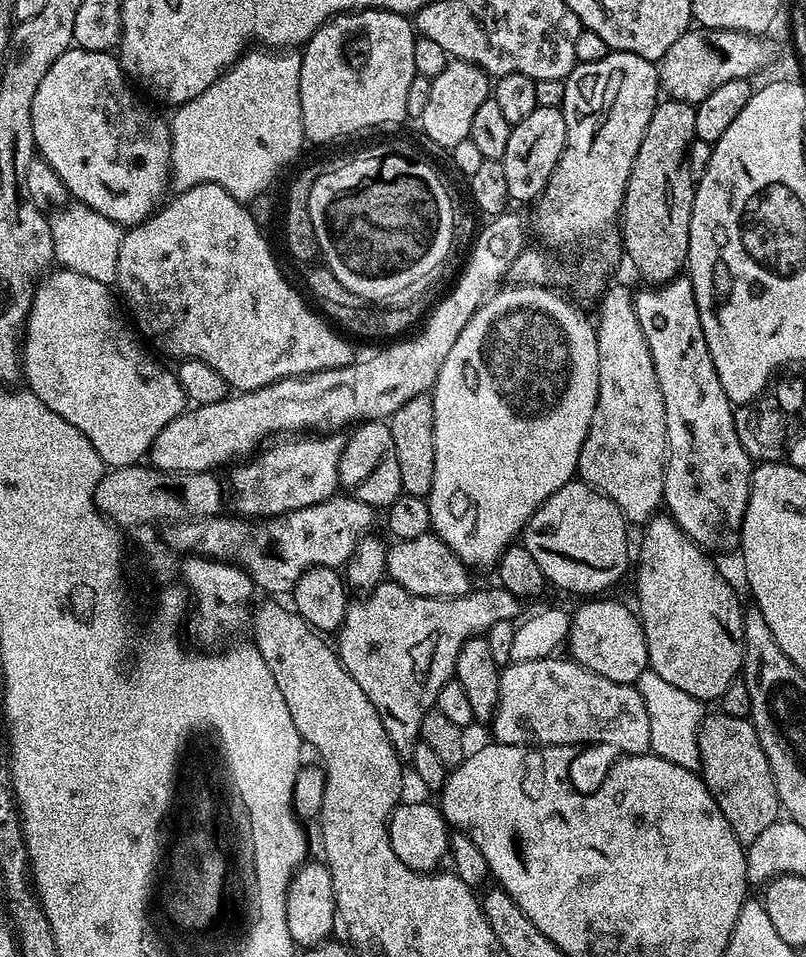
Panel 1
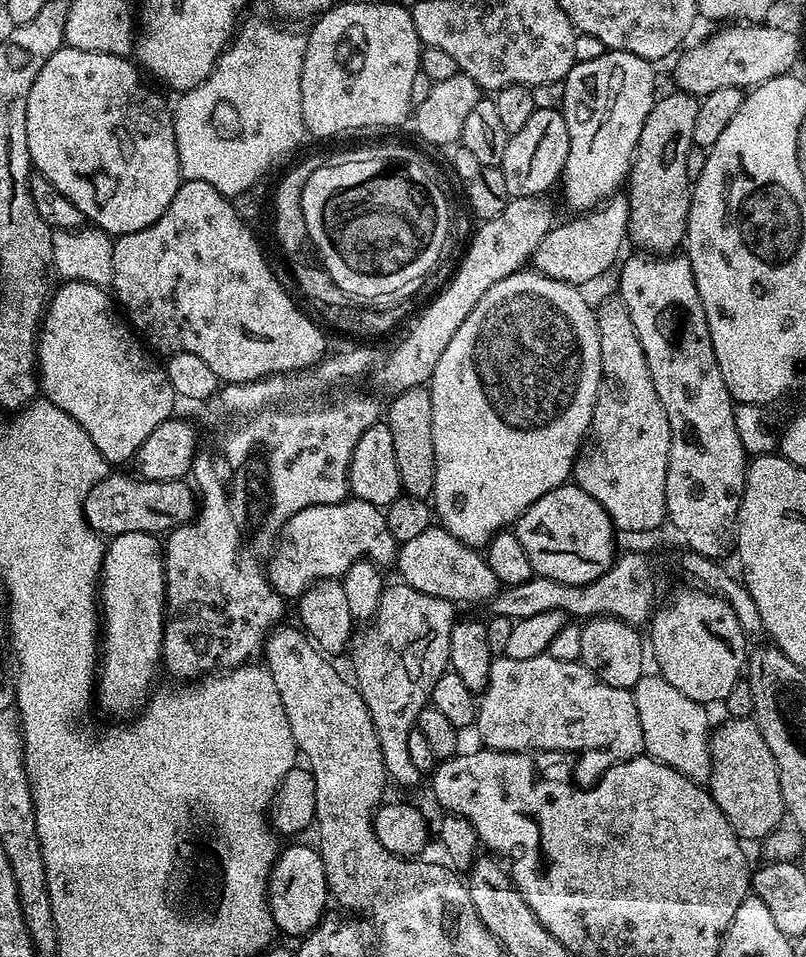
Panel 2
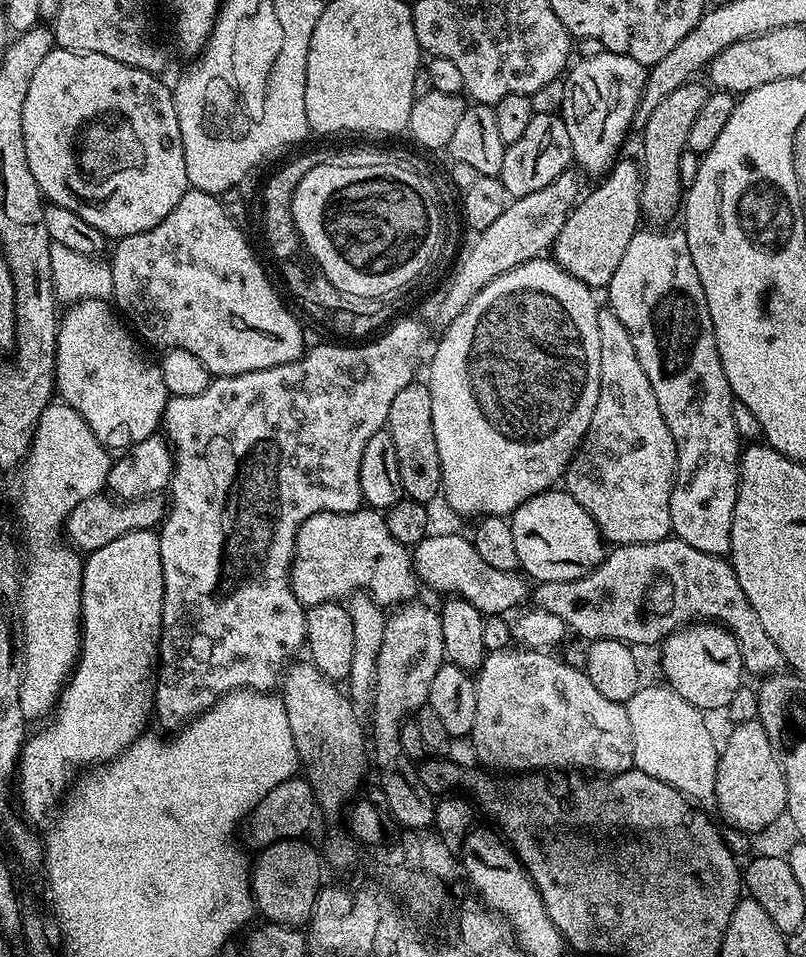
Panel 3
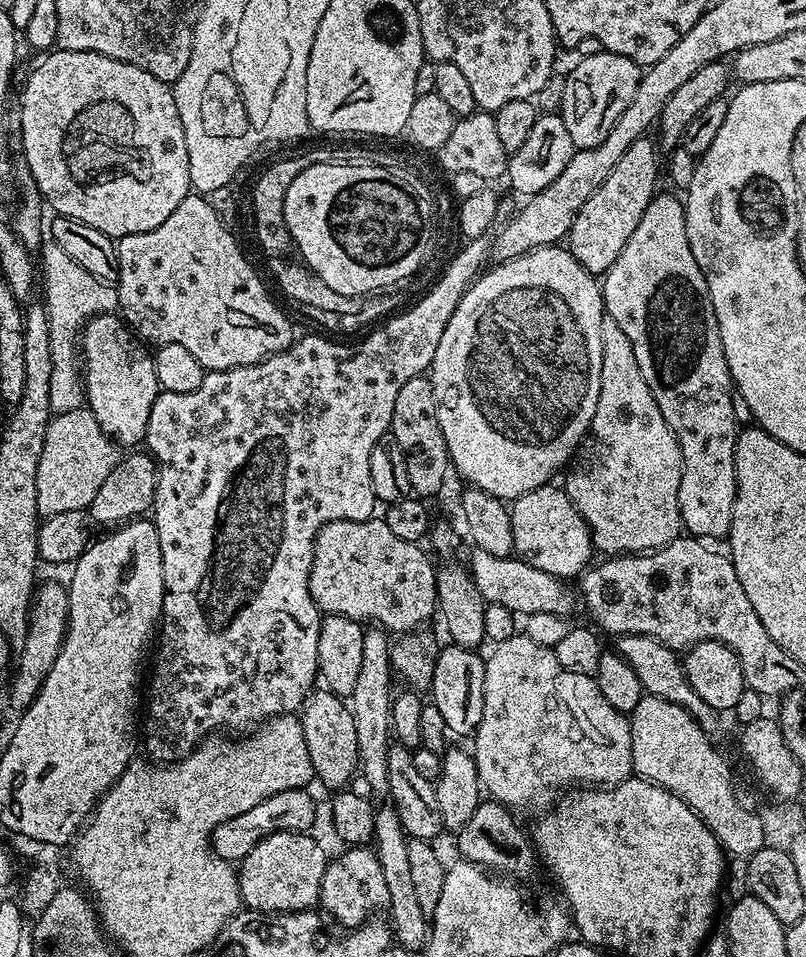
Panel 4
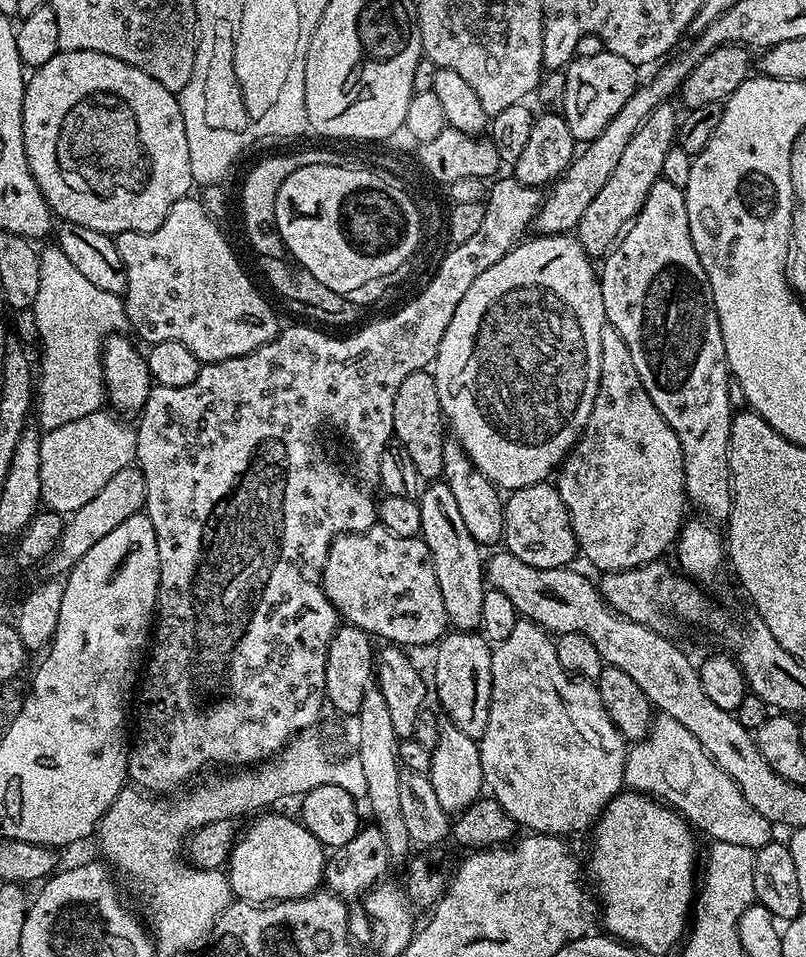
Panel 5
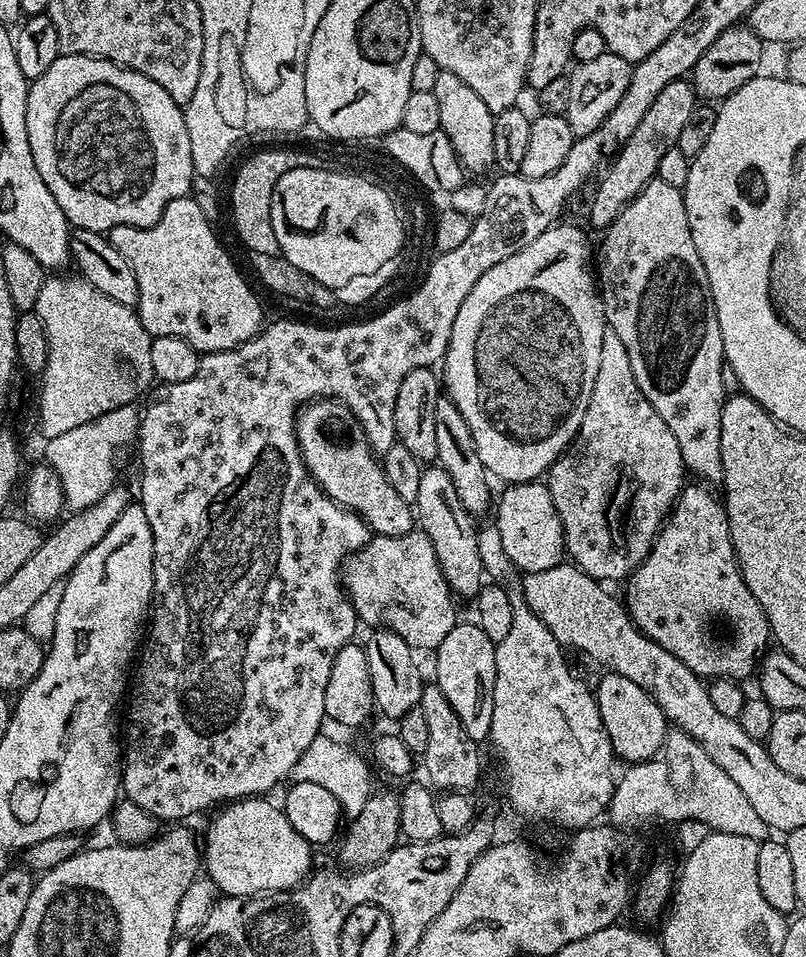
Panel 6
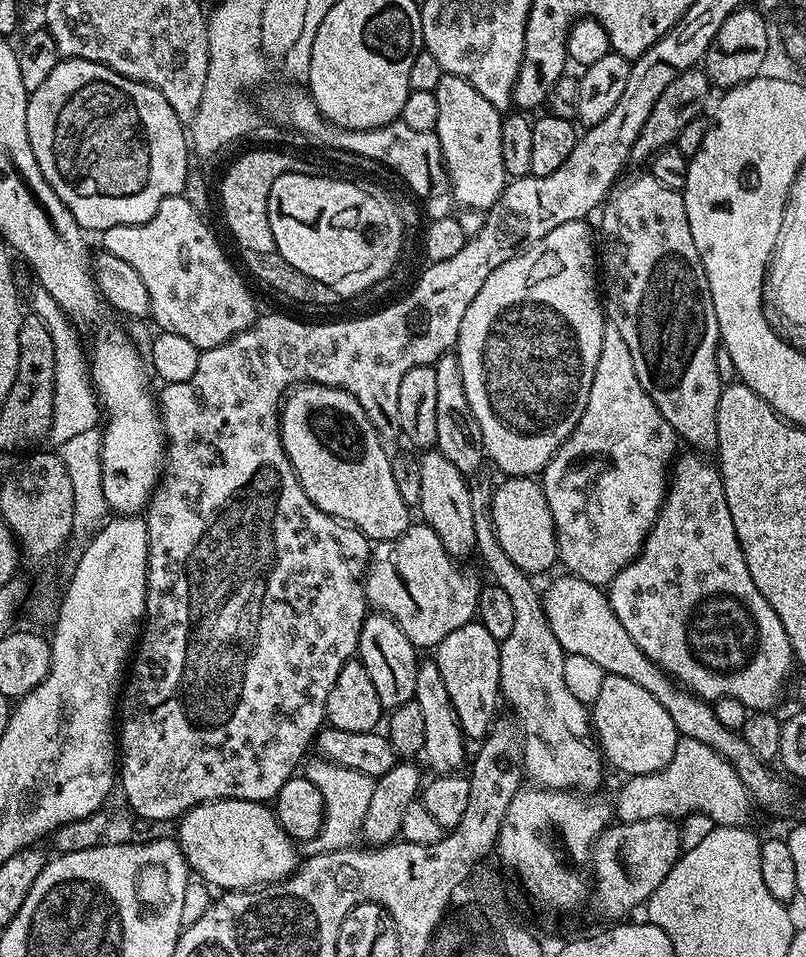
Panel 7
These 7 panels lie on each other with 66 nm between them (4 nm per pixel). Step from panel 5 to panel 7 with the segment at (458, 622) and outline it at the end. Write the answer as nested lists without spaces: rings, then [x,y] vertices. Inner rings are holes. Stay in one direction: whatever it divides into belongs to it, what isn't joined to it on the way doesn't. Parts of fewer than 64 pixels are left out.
[[[428,450],[420,456],[422,470],[422,498],[418,505],[419,519],[430,526],[442,538],[442,544],[453,558],[473,555],[476,547],[474,538],[474,506],[469,481],[438,450]]]

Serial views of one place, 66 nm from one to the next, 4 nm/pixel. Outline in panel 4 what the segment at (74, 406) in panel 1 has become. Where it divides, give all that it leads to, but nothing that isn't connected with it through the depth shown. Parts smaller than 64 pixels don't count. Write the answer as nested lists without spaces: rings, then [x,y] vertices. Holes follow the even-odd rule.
[[[111,312],[93,316],[84,324],[79,333],[78,348],[82,353],[82,383],[88,411],[94,414],[98,426],[117,445],[139,445],[144,439],[146,426],[150,422],[150,406],[154,406],[156,397],[162,391],[158,382],[158,374],[154,374],[153,353],[137,339],[132,329],[119,315]]]

